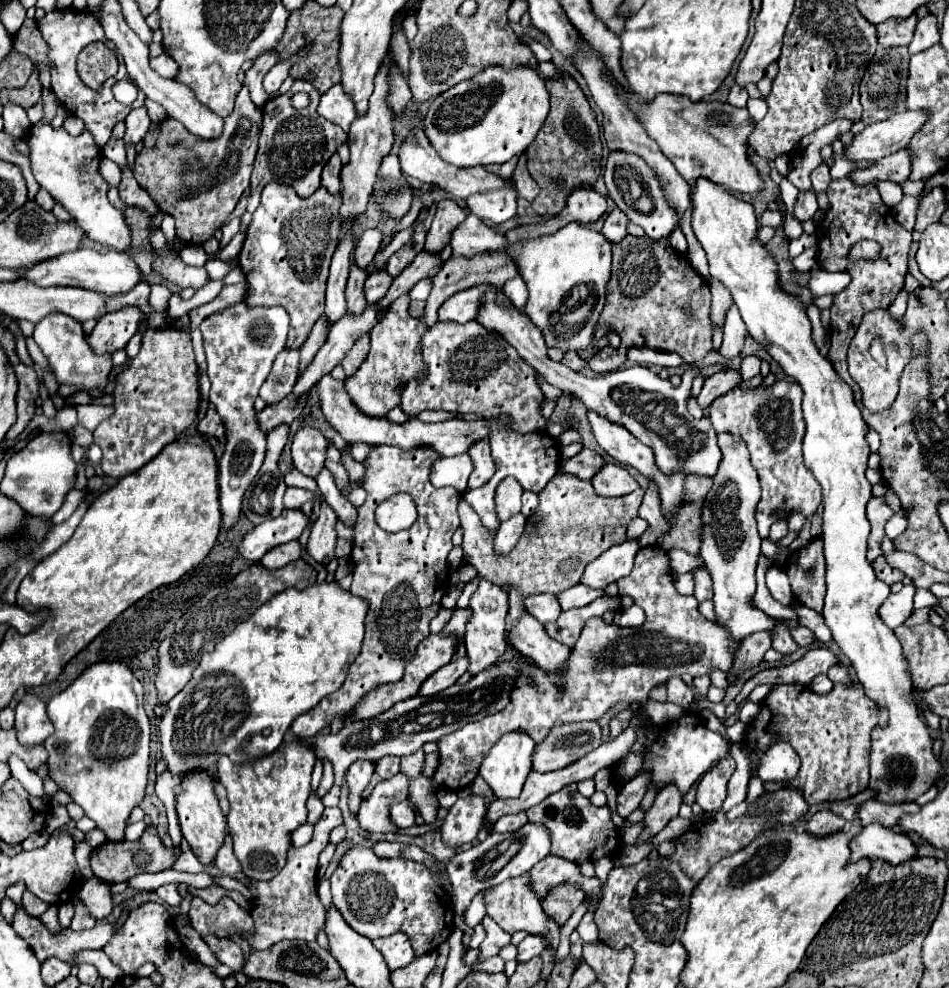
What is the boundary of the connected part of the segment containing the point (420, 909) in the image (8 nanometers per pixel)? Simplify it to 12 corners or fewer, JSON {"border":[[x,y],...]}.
{"border":[[351,844],[333,904],[369,940],[405,932],[417,956],[453,930],[419,862]]}

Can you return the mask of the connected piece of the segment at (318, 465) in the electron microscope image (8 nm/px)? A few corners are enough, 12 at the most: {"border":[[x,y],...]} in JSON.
{"border":[[301,428],[291,442],[293,464],[305,476],[325,468],[329,440]]}

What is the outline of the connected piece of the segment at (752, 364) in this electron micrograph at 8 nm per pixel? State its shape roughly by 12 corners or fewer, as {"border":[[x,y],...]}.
{"border":[[757,356],[741,358],[743,380],[759,372],[761,362]]}

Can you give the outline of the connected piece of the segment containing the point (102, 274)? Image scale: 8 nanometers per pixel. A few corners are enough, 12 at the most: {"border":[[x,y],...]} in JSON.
{"border":[[79,248],[19,270],[37,286],[131,290],[139,268],[123,252]]}

